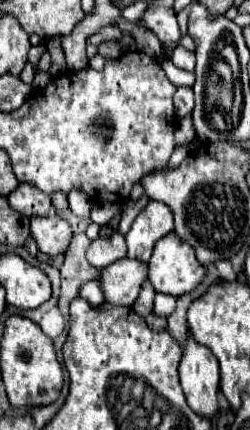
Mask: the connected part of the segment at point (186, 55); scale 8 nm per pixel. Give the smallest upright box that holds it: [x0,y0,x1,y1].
[172,47,196,71]

